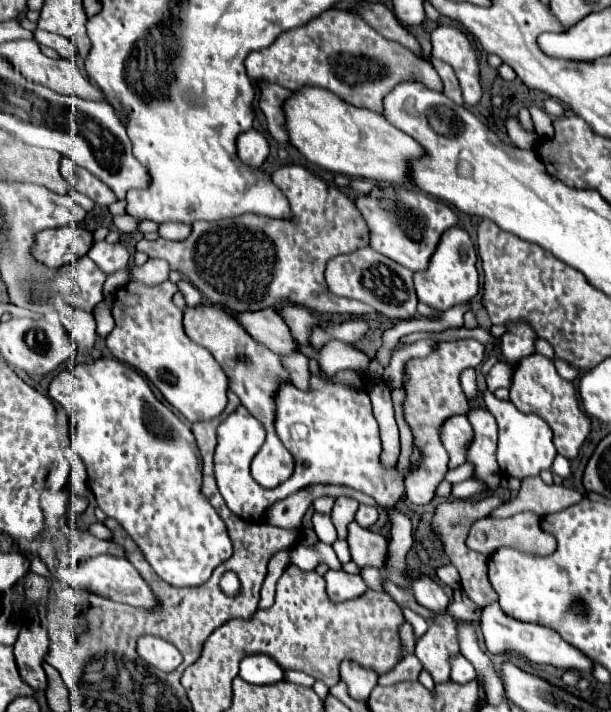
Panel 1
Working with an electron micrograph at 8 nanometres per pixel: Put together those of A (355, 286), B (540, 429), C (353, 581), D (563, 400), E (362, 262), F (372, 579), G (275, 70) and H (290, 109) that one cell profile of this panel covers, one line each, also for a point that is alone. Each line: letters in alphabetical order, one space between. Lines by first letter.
A E
B
C
D
F
G
H

